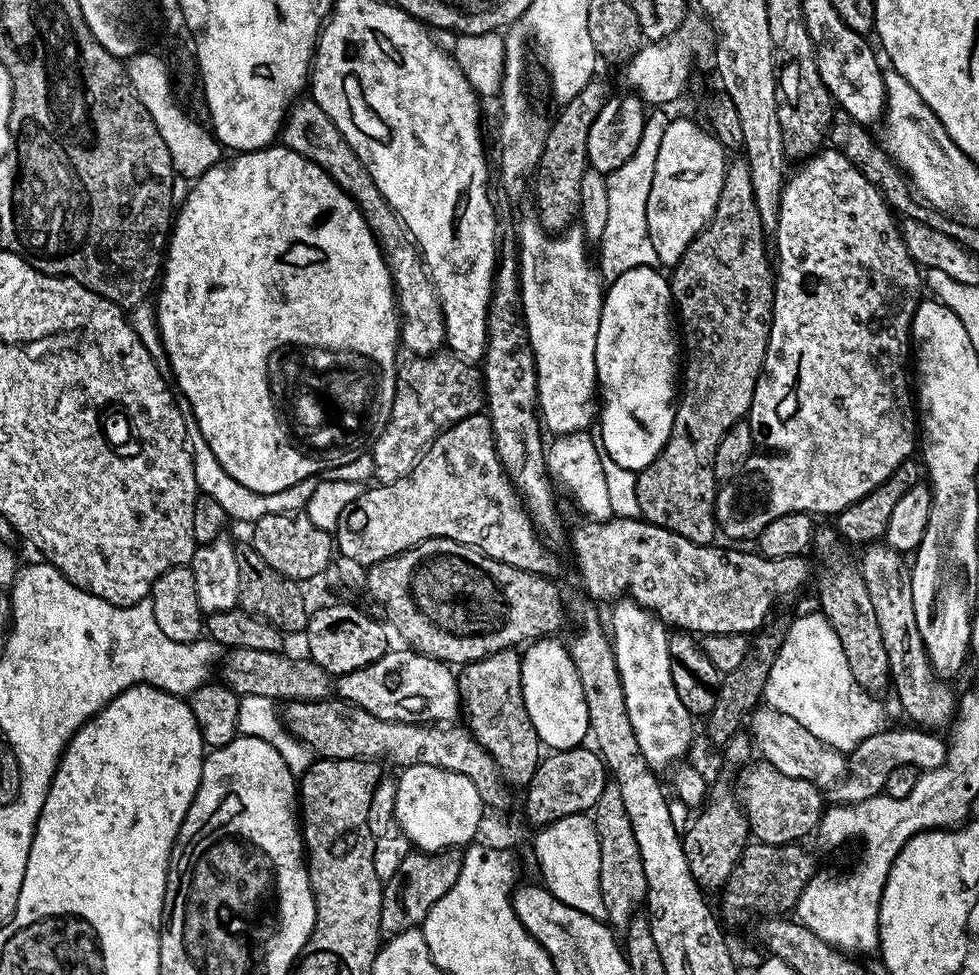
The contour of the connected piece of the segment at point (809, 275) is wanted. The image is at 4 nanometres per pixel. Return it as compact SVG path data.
M821 150L801 164L804 165L793 176L791 173L787 177L780 203L780 217L774 233L774 258L780 265L777 262L774 268L776 297L772 303L772 323L768 326L764 370L756 383L752 408L746 417L748 423L754 426L759 451L748 459L733 480L721 483L716 494L716 522L719 531L723 535L725 532L732 542L759 537L760 532L774 522L774 518L782 518L791 512L835 514L850 507L882 486L882 482L886 482L886 478L890 478L890 474L894 474L894 470L898 470L898 466L902 466L902 462L918 448L918 408L910 387L910 333L916 307L922 299L921 269L910 258L904 239L900 237L897 217L884 201L884 195L841 152Z

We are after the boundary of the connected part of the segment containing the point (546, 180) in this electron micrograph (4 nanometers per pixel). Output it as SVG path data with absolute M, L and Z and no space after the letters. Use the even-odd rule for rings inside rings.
M592 79L577 97L565 103L556 121L551 121L547 135L543 137L545 149L542 150L538 171L534 176L534 216L540 227L549 234L559 234L573 227L580 214L582 176L590 168L587 135L610 96L607 86L600 80Z

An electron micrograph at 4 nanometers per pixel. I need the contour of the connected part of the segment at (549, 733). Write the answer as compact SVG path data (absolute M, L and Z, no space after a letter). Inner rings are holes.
M541 638L531 641L523 649L522 698L526 702L526 714L534 722L541 745L548 750L581 747L589 739L588 707L582 694L582 682L572 661L569 645L560 638Z

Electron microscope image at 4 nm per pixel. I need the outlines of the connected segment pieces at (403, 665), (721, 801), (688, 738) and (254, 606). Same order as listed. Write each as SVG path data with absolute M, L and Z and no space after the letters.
M407 646L393 647L384 652L378 662L370 662L370 666L362 666L362 670L350 670L339 677L334 684L334 692L339 699L350 702L354 706L362 706L362 710L370 710L374 718L393 720L403 724L435 724L437 722L452 722L455 716L462 712L462 693L453 669L442 660L433 656L424 656Z
M724 784L715 785L711 799L704 804L700 817L689 826L688 832L683 833L684 853L686 862L690 862L690 874L705 890L723 889L727 884L734 866L738 866L738 858L742 858L742 850L750 843L750 829L748 820L744 816L744 807L735 795L724 796L728 788Z
M627 598L613 603L610 639L616 656L622 690L626 694L626 714L634 726L634 738L654 770L661 770L673 762L683 761L692 744L692 717L678 699L674 678L670 674L669 629L647 608Z
M241 543L236 549L238 558L238 605L244 611L262 618L267 624L272 624L285 634L291 632L303 633L308 626L310 607L304 601L304 592L299 583L274 570L252 549L251 543Z

